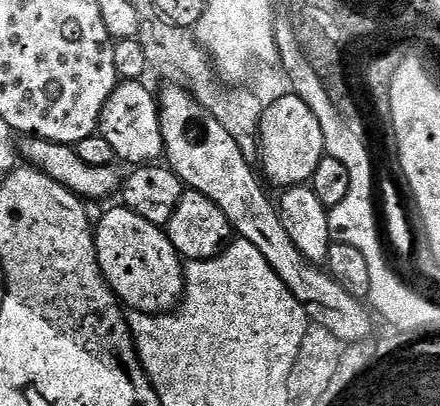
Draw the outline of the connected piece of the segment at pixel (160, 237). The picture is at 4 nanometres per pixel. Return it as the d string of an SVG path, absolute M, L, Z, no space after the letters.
M117 205L113 211L105 210L100 223L94 227L94 234L98 265L125 308L159 315L171 312L184 298L185 264L174 245L170 245L167 230L150 225L150 221L142 221L138 213Z

